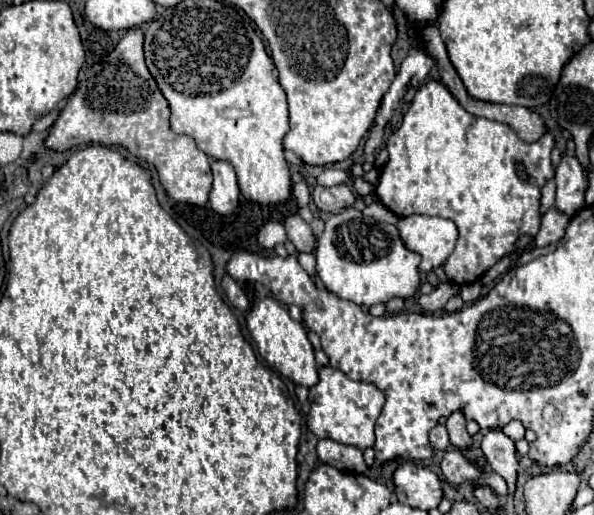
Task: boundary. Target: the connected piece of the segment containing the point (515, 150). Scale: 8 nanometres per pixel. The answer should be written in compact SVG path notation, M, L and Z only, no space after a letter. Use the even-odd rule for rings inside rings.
M429 80L417 90L407 114L403 116L401 126L387 140L389 162L379 176L375 192L381 202L399 218L411 214L427 214L453 220L459 228L459 240L453 254L445 262L445 272L449 280L459 286L471 284L479 280L483 272L491 268L497 260L515 252L515 240L521 234L537 234L541 222L541 186L555 176L555 170L551 166L553 146L555 140L551 134L545 134L535 144L525 144L507 124L469 114L447 90L447 86L443 86L443 82ZM517 160L525 164L531 176L529 180L521 180L517 176Z

